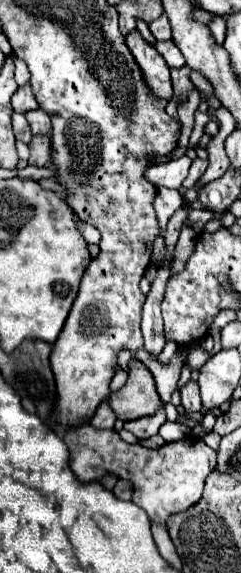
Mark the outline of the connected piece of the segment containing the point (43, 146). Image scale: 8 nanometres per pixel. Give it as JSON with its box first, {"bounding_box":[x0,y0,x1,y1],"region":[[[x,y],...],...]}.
{"bounding_box":[29,135,51,167],"region":[[[35,135],[33,141],[29,143],[29,149],[31,149],[29,165],[45,167],[51,161],[51,135]]]}

